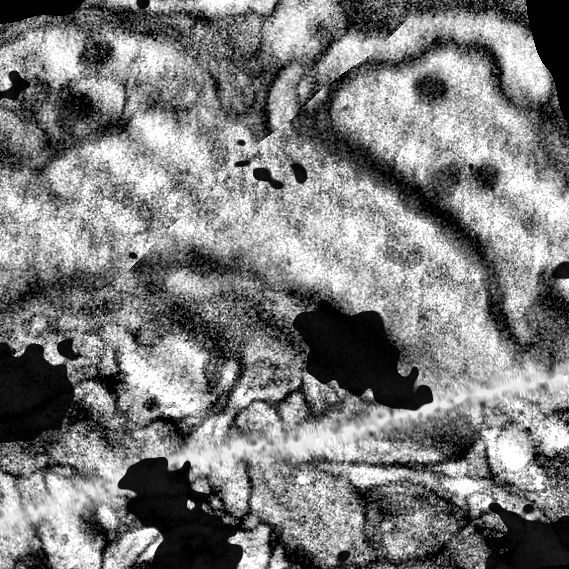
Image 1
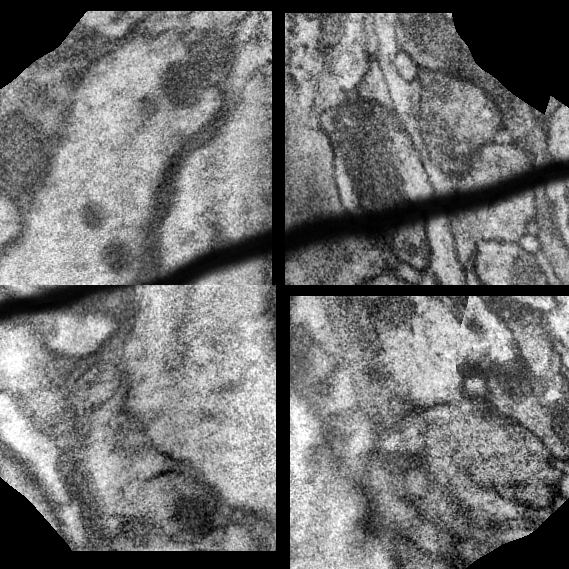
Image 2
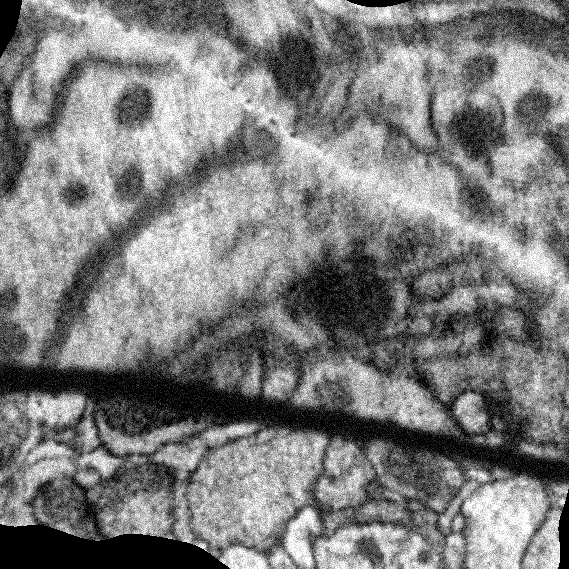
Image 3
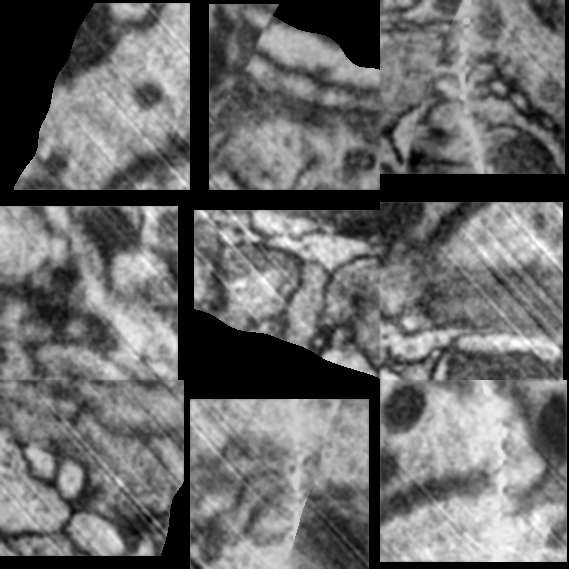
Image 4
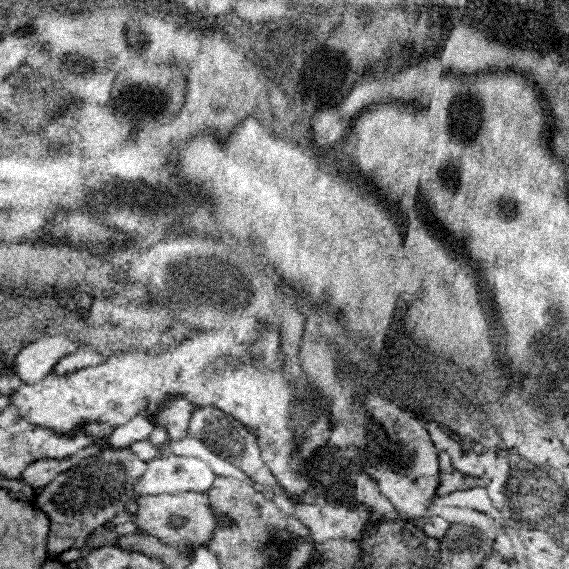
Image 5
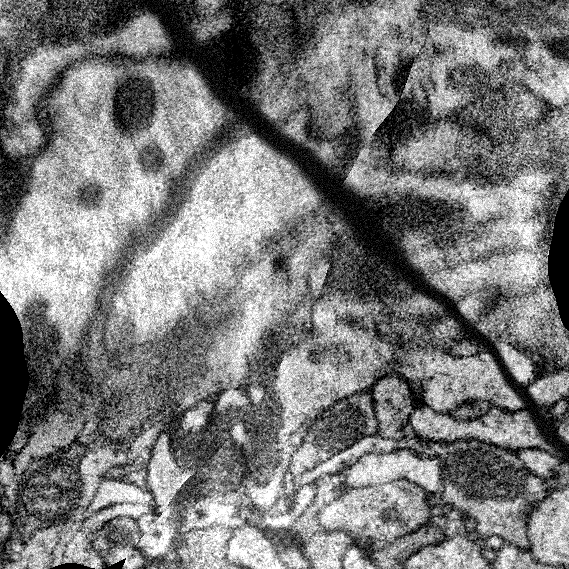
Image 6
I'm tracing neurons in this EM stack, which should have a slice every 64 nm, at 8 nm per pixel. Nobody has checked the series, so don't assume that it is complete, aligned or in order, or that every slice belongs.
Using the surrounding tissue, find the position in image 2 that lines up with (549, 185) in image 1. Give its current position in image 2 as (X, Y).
(71, 156)

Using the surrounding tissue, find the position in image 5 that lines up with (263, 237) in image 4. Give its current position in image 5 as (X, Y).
(404, 510)

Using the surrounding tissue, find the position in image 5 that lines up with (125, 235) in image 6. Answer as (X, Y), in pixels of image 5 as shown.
(474, 249)

